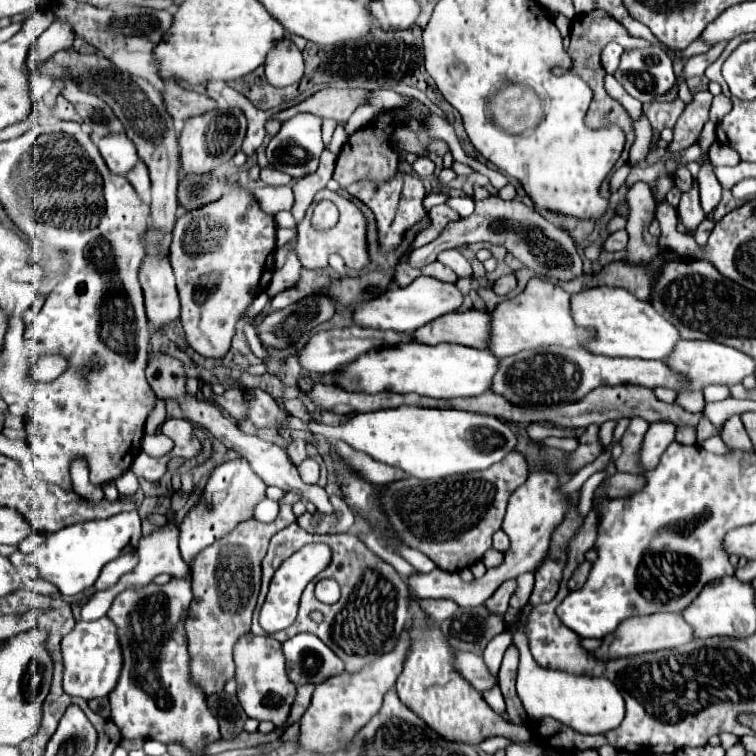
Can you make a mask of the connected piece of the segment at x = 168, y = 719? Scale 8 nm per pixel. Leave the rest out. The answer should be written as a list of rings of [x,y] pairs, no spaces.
[[[173,578],[165,586],[147,584],[127,588],[113,600],[107,612],[117,626],[123,654],[119,682],[109,694],[111,720],[119,726],[125,740],[149,738],[165,744],[179,742],[191,752],[199,752],[207,742],[221,738],[219,724],[207,706],[205,694],[191,678],[191,656],[183,622],[191,598],[191,582]]]

